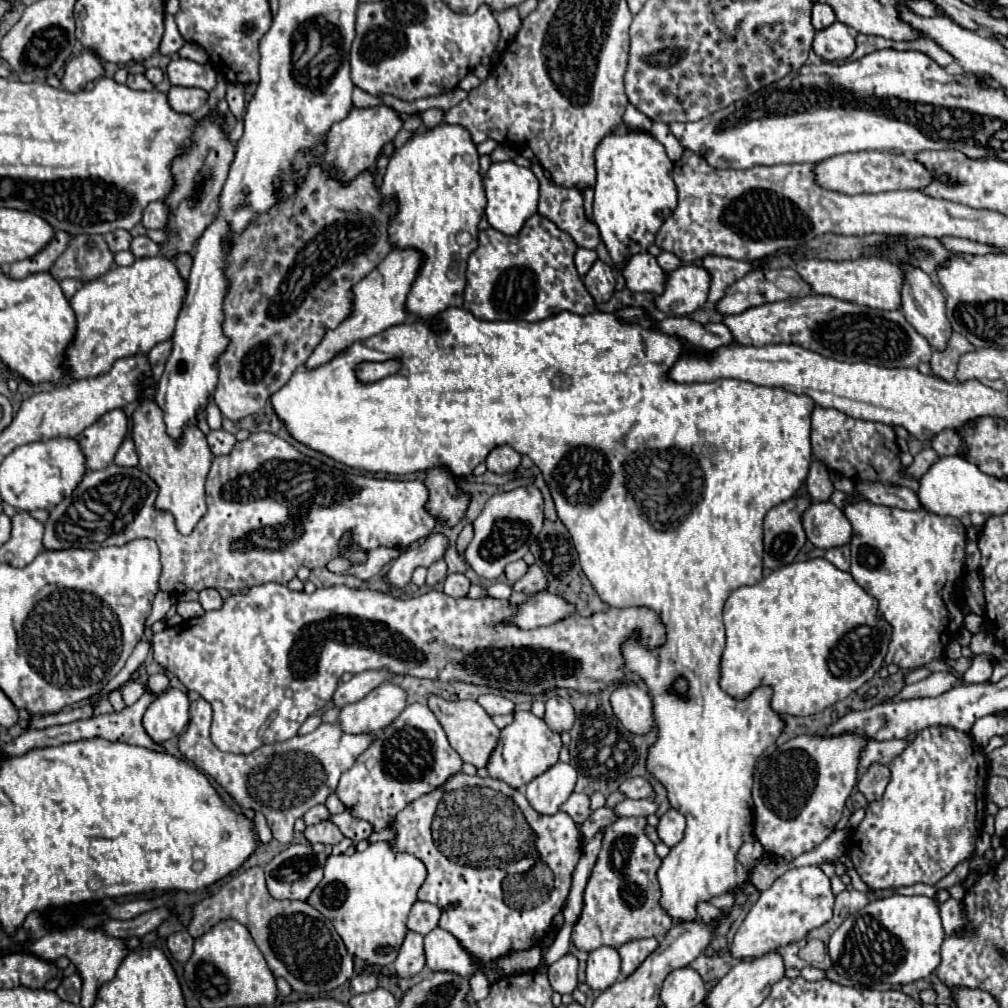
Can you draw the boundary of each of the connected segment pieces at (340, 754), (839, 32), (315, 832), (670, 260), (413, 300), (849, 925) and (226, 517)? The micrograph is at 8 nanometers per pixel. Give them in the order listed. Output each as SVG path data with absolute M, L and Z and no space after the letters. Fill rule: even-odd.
M204 699L190 705L188 729L178 739L180 753L192 761L202 773L212 777L242 809L262 813L274 839L290 843L294 821L300 819L310 807L324 803L326 797L336 789L338 779L348 771L358 755L372 745L370 735L348 735L338 725L322 723L316 731L292 737L282 743L272 743L256 749L248 755L234 755L220 751L210 739L212 709Z
M832 23L830 27L816 31L812 49L824 61L844 61L856 49L854 33L844 23Z
M328 819L318 823L318 825L306 827L304 835L310 843L328 843L328 845L338 845L344 839L342 831L334 823L330 823Z
M660 253L660 255L658 255L658 265L660 265L666 273L670 273L670 271L674 271L674 269L680 267L680 261L678 261L672 253Z
M440 123L436 127L422 127L420 131L416 131L402 147L396 147L394 153L390 155L390 163L386 167L380 193L386 199L390 197L398 199L398 213L390 219L390 243L400 249L406 247L420 249L424 255L424 265L410 289L406 309L414 313L418 319L432 321L444 309L460 307L464 303L462 293L466 285L466 259L476 247L478 223L486 209L478 151L470 133L462 125L448 125L448 123ZM460 231L468 231L472 235L472 241L468 245L456 243L456 233Z
M888 895L870 901L864 909L844 919L832 933L828 953L834 971L848 983L872 983L888 987L928 979L940 965L940 945L946 933L940 923L940 909L932 897L924 895Z
M252 433L248 439L236 441L228 455L212 457L212 467L206 479L208 511L190 535L178 533L174 517L154 507L156 497L158 485L138 467L120 467L112 463L106 469L90 471L82 477L82 483L78 483L74 495L50 511L44 533L44 549L98 549L108 545L126 545L128 541L140 537L154 539L162 551L160 591L180 597L190 589L202 591L206 587L236 593L270 581L286 585L292 577L296 577L300 567L324 567L340 555L338 539L348 529L354 529L354 541L360 549L372 551L380 545L404 549L426 539L436 527L436 519L424 509L428 489L422 481L392 481L344 473L302 455L290 443L272 433Z

